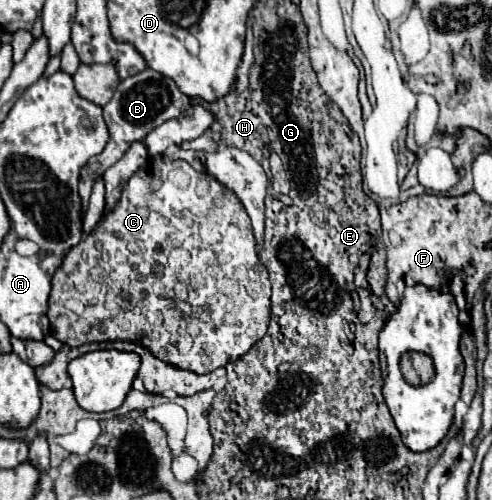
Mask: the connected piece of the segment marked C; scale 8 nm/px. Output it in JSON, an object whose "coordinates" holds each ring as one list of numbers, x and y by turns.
{"coordinates":[[157,158,133,174,117,206,65,256,53,276,47,316,53,336,67,346,131,340,149,346,157,358,165,358,173,366,207,374,239,358,267,334,269,298,269,274,257,256,249,216,237,196,209,174,193,170,187,162]]}

